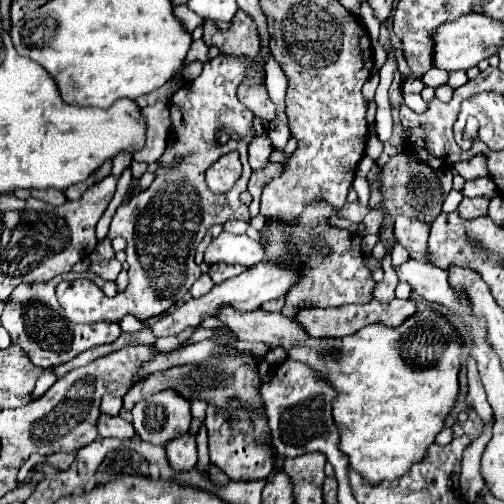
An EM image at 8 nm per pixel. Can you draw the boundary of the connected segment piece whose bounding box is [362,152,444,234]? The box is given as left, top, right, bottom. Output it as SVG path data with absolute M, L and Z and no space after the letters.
M396 154L388 160L388 164L382 168L382 196L384 196L384 212L378 210L370 210L370 216L364 216L362 224L364 224L364 234L376 234L378 232L378 224L384 216L408 216L408 218L418 218L424 220L426 224L432 224L436 220L436 216L442 212L442 204L444 204L444 192L442 186L436 178L436 170L428 168L428 164L424 162L416 162L416 160L408 160L408 156Z

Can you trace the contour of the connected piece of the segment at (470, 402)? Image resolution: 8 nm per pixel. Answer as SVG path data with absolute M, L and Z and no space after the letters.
M470 357L466 361L468 378L468 396L466 396L466 406L473 408L476 414L487 424L493 417L493 409L488 400L482 385L476 361Z

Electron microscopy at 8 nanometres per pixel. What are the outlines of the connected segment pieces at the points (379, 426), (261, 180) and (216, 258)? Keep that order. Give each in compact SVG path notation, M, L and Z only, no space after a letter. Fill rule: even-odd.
M224 306L218 316L228 330L236 332L238 340L264 342L272 348L282 348L288 358L308 364L314 372L320 372L324 380L336 388L336 400L332 400L332 418L340 428L340 450L346 452L350 470L356 470L366 484L380 484L382 480L396 480L404 476L414 462L420 462L434 442L436 434L444 428L444 418L452 412L458 398L458 368L462 344L456 330L430 308L410 316L402 326L388 328L382 324L370 324L360 332L344 338L310 338L296 320L276 312L238 312ZM328 348L340 348L340 358L328 356Z
M266 164L262 170L256 170L256 172L250 176L248 192L252 194L253 198L253 201L249 205L251 219L259 214L262 188L264 188L274 176L278 176L278 172L282 172L282 166L278 166L278 164Z
M220 232L206 248L204 252L204 264L216 264L216 262L228 262L228 264L244 264L254 266L264 258L264 246L260 246L256 240L248 238L246 234L228 234Z

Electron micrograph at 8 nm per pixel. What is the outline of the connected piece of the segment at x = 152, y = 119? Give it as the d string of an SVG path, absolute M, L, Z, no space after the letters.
M158 100L156 104L142 108L142 116L146 120L146 142L142 150L133 155L133 159L150 164L158 160L166 148L166 138L170 132L168 100Z

